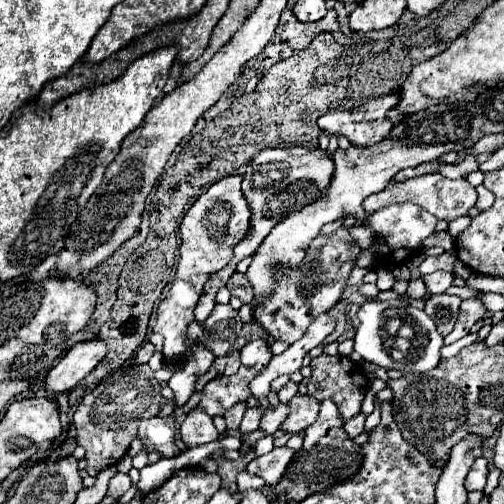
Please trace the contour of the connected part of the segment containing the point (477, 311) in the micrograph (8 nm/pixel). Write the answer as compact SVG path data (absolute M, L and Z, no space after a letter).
M478 297L466 299L466 301L462 303L462 307L460 307L460 315L458 315L458 323L454 325L454 331L444 337L444 345L450 345L450 343L462 339L464 335L468 335L468 333L470 333L468 329L470 329L478 319L484 317L484 311L486 311L486 309L484 309L484 305L482 305L482 301L480 301Z

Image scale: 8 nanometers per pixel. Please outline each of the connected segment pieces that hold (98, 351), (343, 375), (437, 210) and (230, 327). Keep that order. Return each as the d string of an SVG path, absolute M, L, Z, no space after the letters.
M102 339L76 343L64 359L48 373L46 387L52 393L64 393L76 387L106 355L106 343Z
M320 355L320 357L312 359L310 367L312 367L312 377L308 381L308 395L310 397L314 397L318 401L332 399L344 419L350 419L356 413L360 413L360 403L362 403L364 393L368 389L368 379L366 379L364 371L360 371L360 365L352 363L348 357L342 357L342 355L336 355L336 357Z
M430 173L430 175L422 175L422 177L416 177L416 179L406 179L402 183L398 181L390 181L386 185L386 189L382 189L380 193L374 193L366 199L364 203L364 211L366 213L372 213L372 211L378 211L382 207L388 207L392 203L402 203L402 201L412 201L412 203L418 203L422 205L426 211L430 211L432 215L436 215L438 219L456 219L456 217L462 217L462 215L468 215L468 211L476 205L477 192L475 188L465 179L449 179L442 177L440 173Z
M216 305L206 319L206 323L192 321L186 331L186 353L182 359L192 359L196 345L204 345L214 353L214 357L224 357L230 345L236 341L236 335L242 329L242 321L232 305Z

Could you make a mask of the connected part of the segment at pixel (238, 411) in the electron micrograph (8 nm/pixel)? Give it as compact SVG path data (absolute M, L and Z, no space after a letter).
M238 403L238 405L234 405L232 409L228 409L224 413L224 419L226 419L228 429L238 429L238 425L242 421L242 415L244 415L244 409L246 409L246 403Z

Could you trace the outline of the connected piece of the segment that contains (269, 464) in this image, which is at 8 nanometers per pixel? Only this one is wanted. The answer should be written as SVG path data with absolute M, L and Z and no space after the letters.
M288 447L272 449L270 453L266 453L262 457L256 457L254 461L250 461L246 465L246 471L250 471L252 475L260 475L266 481L266 485L274 487L284 477L286 467L288 467L292 455L294 455L294 451L288 449Z

